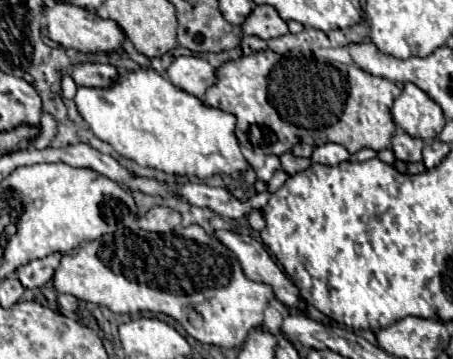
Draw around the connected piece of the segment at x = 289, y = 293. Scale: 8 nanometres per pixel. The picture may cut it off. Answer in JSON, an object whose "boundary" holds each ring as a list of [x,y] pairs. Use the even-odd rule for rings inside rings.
{"boundary":[[[215,231],[213,235],[239,259],[243,273],[251,281],[261,281],[261,283],[271,285],[275,291],[275,297],[287,307],[299,307],[299,309],[305,307],[299,297],[297,287],[277,267],[277,263],[267,253],[263,243],[251,239],[249,235],[241,235],[235,231]]]}

